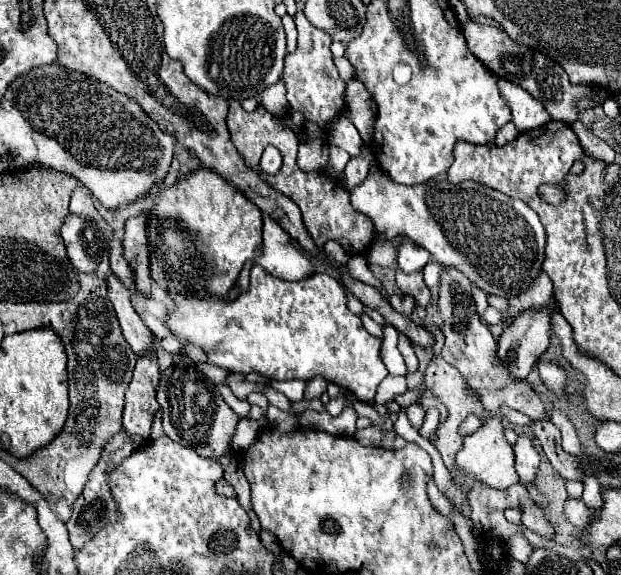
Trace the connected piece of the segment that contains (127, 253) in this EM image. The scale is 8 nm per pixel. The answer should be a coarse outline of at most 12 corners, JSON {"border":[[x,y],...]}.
{"border":[[146,214],[130,218],[124,258],[134,288],[150,298]]}

